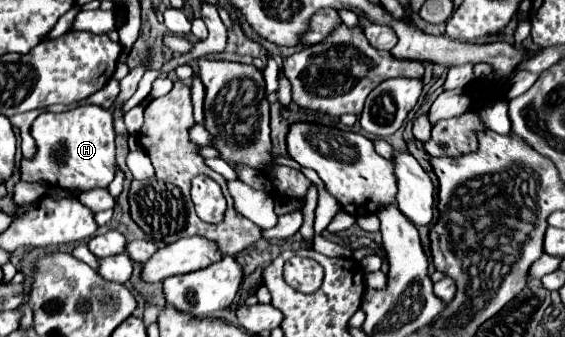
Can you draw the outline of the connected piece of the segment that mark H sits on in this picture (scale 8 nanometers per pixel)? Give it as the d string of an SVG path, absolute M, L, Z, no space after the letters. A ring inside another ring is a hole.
M79 105L65 113L41 113L29 127L37 143L33 159L21 159L19 177L25 183L47 183L63 189L89 191L109 187L115 175L113 115L97 105Z

